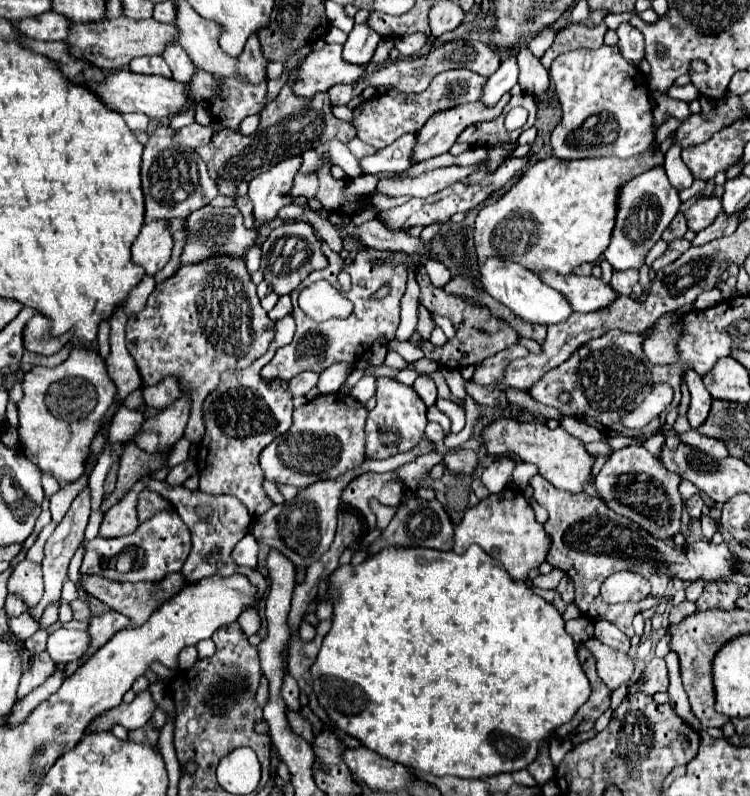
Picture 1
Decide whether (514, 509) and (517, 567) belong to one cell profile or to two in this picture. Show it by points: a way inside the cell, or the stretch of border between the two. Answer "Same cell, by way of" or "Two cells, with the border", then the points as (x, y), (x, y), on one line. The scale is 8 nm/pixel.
Same cell, by way of (520, 520)

